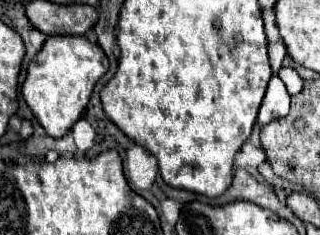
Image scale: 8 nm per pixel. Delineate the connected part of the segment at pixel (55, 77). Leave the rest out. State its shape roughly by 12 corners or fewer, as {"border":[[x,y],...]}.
{"border":[[51,35],[21,95],[57,139],[109,61],[87,37]]}

